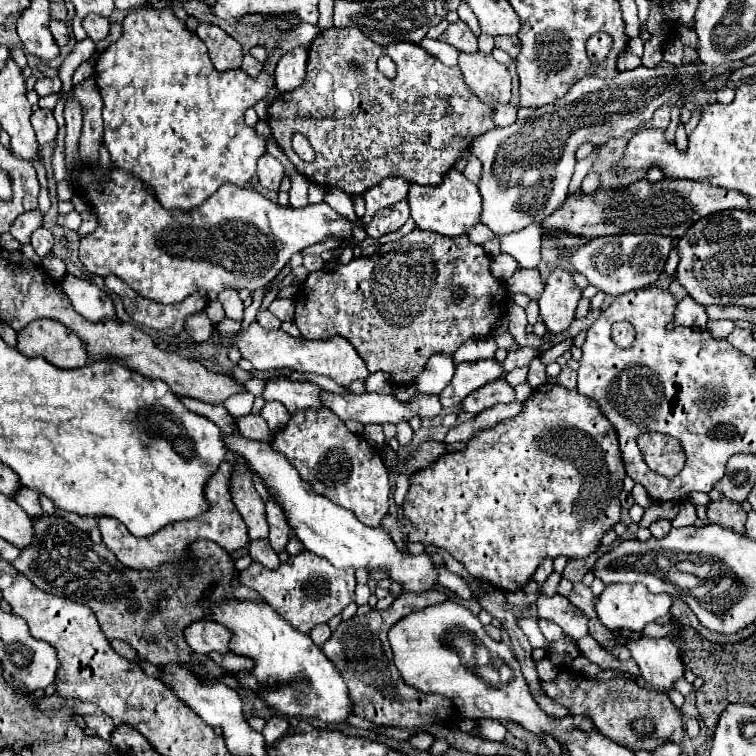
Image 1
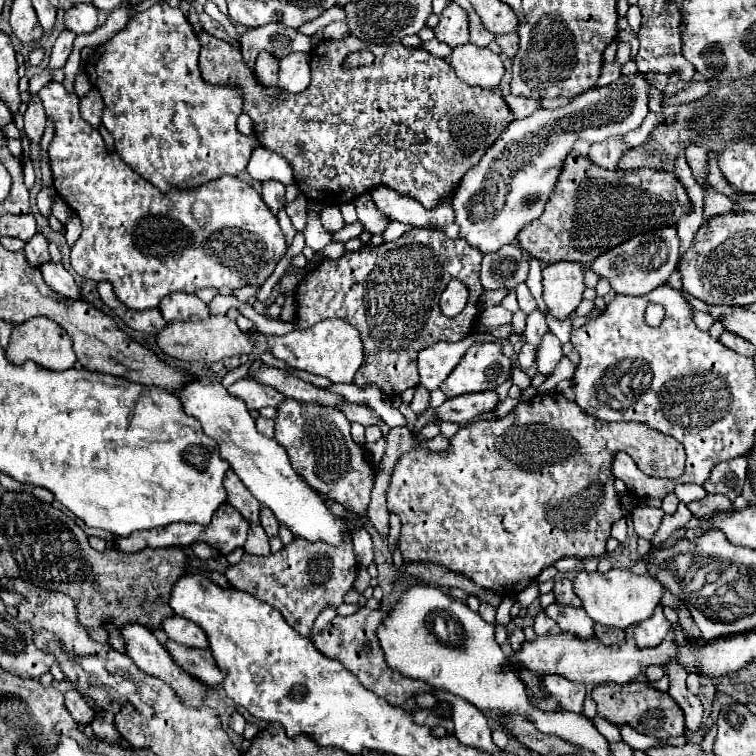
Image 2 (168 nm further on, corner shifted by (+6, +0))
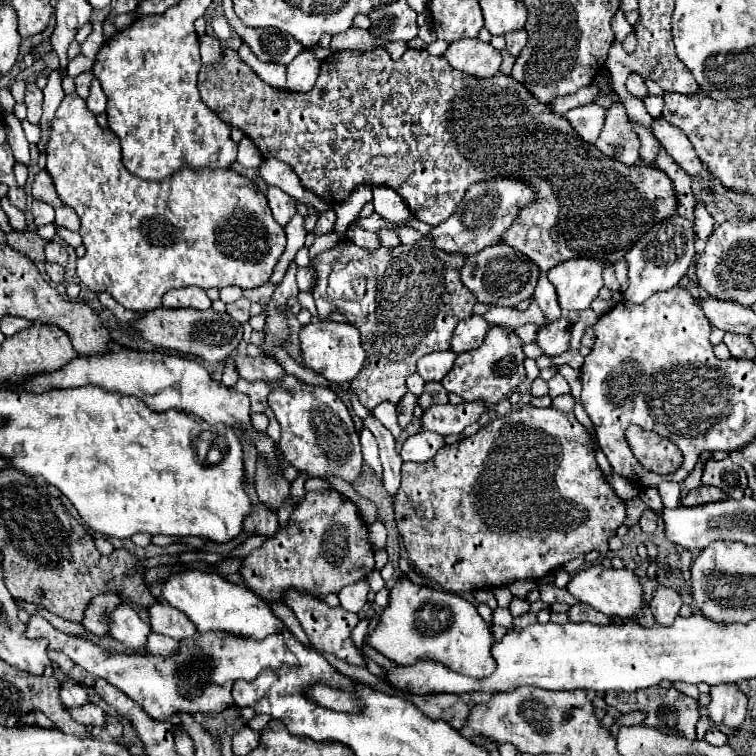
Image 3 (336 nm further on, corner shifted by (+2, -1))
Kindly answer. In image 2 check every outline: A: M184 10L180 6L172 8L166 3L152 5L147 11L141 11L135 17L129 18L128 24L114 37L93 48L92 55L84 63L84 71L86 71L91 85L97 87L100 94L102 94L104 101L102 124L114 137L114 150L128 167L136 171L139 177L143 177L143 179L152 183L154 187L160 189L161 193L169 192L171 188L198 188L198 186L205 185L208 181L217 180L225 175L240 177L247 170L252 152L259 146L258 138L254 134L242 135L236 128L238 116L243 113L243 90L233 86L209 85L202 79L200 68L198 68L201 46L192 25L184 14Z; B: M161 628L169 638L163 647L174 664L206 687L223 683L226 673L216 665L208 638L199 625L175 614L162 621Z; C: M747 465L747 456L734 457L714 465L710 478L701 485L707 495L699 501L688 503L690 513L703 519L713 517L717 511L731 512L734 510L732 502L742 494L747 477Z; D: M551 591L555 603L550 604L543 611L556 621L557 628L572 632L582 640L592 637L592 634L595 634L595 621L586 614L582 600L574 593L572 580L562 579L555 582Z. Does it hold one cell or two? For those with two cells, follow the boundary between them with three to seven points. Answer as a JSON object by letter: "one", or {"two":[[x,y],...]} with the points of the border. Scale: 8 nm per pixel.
{"A":"one","B":{"two":[[169,640],[172,639],[187,646],[208,649]]},"C":{"two":[[707,494],[720,493],[731,502]]},"D":{"two":[[555,602],[569,605],[582,607]]}}

